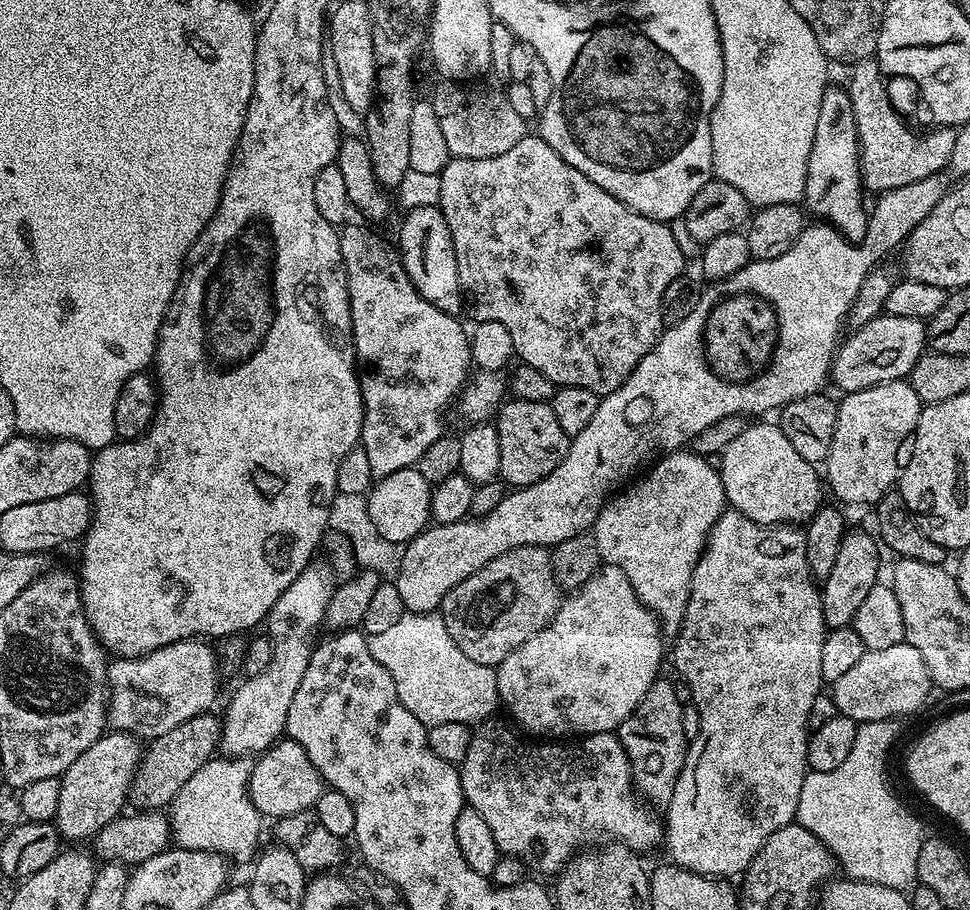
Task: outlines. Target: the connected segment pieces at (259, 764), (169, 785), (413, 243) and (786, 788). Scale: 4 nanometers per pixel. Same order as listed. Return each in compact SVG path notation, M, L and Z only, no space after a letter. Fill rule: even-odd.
M287 738L277 740L255 761L248 779L248 797L264 818L283 818L315 809L318 798L325 790L319 770L310 758L306 758L306 750L302 750L298 742Z
M211 711L198 714L194 718L186 718L182 726L174 726L174 730L166 730L166 734L155 737L152 744L143 749L140 764L132 779L130 804L136 810L164 810L171 805L176 796L198 774L202 766L217 755L220 747L220 729L222 720L219 715L212 716Z
M439 207L414 209L405 216L404 225L400 228L398 251L412 285L422 298L426 298L426 302L438 306L438 310L459 313L462 289L456 269L456 251L446 218Z
M726 510L718 518L718 522L712 527L712 535L708 537L707 545L704 552L700 556L700 561L696 564L696 569L692 575L692 589L690 590L690 598L686 606L686 614L684 621L680 627L680 631L674 637L674 643L670 648L670 660L676 663L679 679L685 680L690 684L690 691L693 695L692 703L698 706L698 714L700 715L700 729L698 730L698 738L694 738L688 745L688 757L684 760L684 765L680 771L678 782L674 786L674 794L672 800L666 806L668 812L668 820L666 816L666 848L668 844L668 852L671 863L677 864L680 868L685 868L691 872L697 872L703 876L714 876L717 878L733 878L739 877L750 866L750 862L758 854L758 850L762 850L762 846L770 838L770 834L774 834L774 830L778 830L782 826L793 823L796 818L796 811L798 810L798 794L802 794L802 782L804 781L806 773L809 771L808 767L808 738L810 729L808 726L808 715L810 714L810 706L814 706L814 698L821 695L822 681L820 675L822 674L822 642L824 641L824 634L826 625L824 622L824 607L820 601L821 589L818 587L817 581L812 575L810 566L806 562L806 538L804 537L804 528L800 526L793 526L791 524L759 524L750 518L746 518L740 512L735 510Z

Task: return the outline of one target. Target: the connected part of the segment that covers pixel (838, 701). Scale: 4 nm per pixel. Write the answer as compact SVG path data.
M902 643L898 646L890 646L887 650L866 650L862 654L862 659L850 669L842 674L840 678L833 681L830 695L835 702L839 715L851 718L857 722L865 720L895 720L905 718L911 712L916 712L928 700L928 691L933 691L934 685L926 662L922 662L922 654L914 650L914 646Z

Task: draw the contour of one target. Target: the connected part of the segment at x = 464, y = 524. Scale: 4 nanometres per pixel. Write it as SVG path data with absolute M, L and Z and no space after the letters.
M812 222L805 227L803 234L798 238L798 242L794 242L794 246L790 246L790 250L786 250L786 254L778 254L778 258L770 258L769 260L752 260L742 270L730 274L725 280L709 283L707 285L709 288L705 292L703 289L699 293L694 310L690 310L689 316L682 318L682 322L665 327L656 345L653 346L652 352L646 354L646 358L642 358L642 362L638 362L638 366L629 374L626 382L622 386L618 386L618 390L614 390L610 395L601 399L590 426L586 426L586 430L582 430L582 434L571 437L566 458L550 475L543 476L538 482L534 482L525 488L509 491L498 502L498 506L485 516L465 518L453 524L433 523L405 544L405 557L402 558L401 569L398 570L394 579L394 583L398 586L398 594L402 594L405 609L410 612L436 612L441 602L446 598L446 594L450 594L450 590L454 590L454 586L458 586L458 582L462 582L466 578L470 578L470 574L482 570L482 566L486 566L486 562L490 562L518 546L530 546L531 544L555 546L561 544L566 538L574 538L587 533L595 525L600 509L604 507L610 494L615 493L625 483L623 480L639 464L645 463L644 465L647 465L657 453L664 454L683 449L696 435L701 434L702 430L706 430L708 426L713 426L719 419L726 419L728 416L743 417L747 414L746 412L773 411L772 413L775 413L785 404L789 404L791 400L797 400L803 396L817 395L823 389L820 387L823 386L824 380L826 384L829 379L832 370L832 358L835 356L837 347L842 340L840 327L843 326L844 320L846 324L849 319L852 304L858 294L858 286L862 286L868 265L869 260L866 258L866 254L862 254L862 250L857 245L848 243L845 236L841 232L837 232L832 225Z

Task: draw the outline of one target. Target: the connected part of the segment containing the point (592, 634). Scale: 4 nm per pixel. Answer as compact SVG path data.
M611 566L601 567L600 571L594 573L584 585L576 589L575 592L571 593L561 603L554 614L554 618L547 626L542 630L538 630L538 634L534 634L534 638L526 638L526 642L522 642L522 646L518 646L513 652L506 654L503 662L495 665L496 689L500 695L500 704L503 707L508 707L509 714L522 727L529 728L532 732L552 732L559 724L565 724L570 731L576 732L572 734L591 734L593 732L615 733L622 721L640 705L646 690L650 690L650 686L655 684L661 675L660 659L663 656L665 659L666 656L666 644L664 648L663 642L665 643L662 639L662 633L656 617L652 615L652 611L646 608L643 602L634 594L634 586L630 586L626 574L622 574L622 570Z

